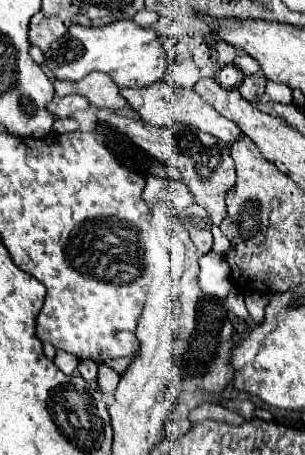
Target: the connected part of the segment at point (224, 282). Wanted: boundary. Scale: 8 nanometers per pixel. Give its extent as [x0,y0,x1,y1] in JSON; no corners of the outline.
[199,251,231,299]

